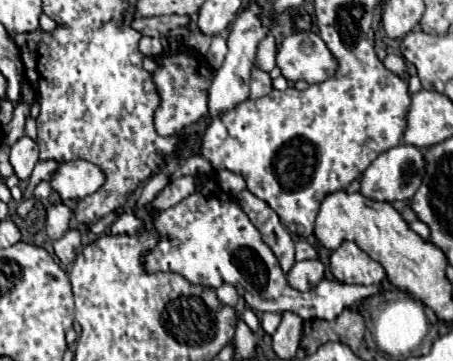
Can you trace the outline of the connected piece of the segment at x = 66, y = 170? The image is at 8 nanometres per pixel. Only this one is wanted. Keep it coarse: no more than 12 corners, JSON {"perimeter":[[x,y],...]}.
{"perimeter":[[89,161],[61,163],[49,179],[63,201],[95,193],[105,181]]}

